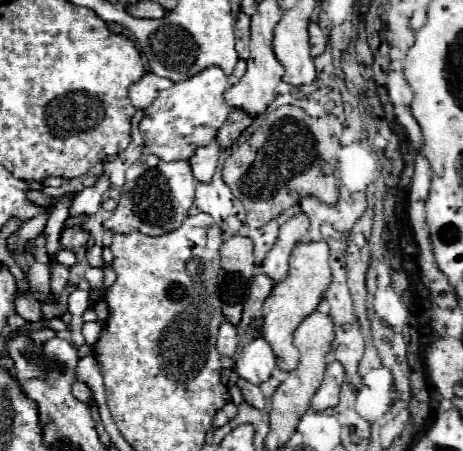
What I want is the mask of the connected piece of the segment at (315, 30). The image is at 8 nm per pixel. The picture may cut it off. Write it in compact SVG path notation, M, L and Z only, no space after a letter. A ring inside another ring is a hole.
M309 23L309 43L311 43L311 55L317 57L325 51L327 45L327 35L321 31L321 27L317 23Z

